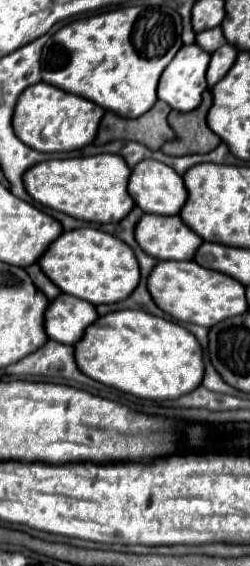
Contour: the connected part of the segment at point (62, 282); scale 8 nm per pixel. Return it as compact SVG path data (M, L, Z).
M97 228L65 230L37 260L37 264L61 292L73 294L95 306L119 302L139 284L139 264L133 250L123 240Z

